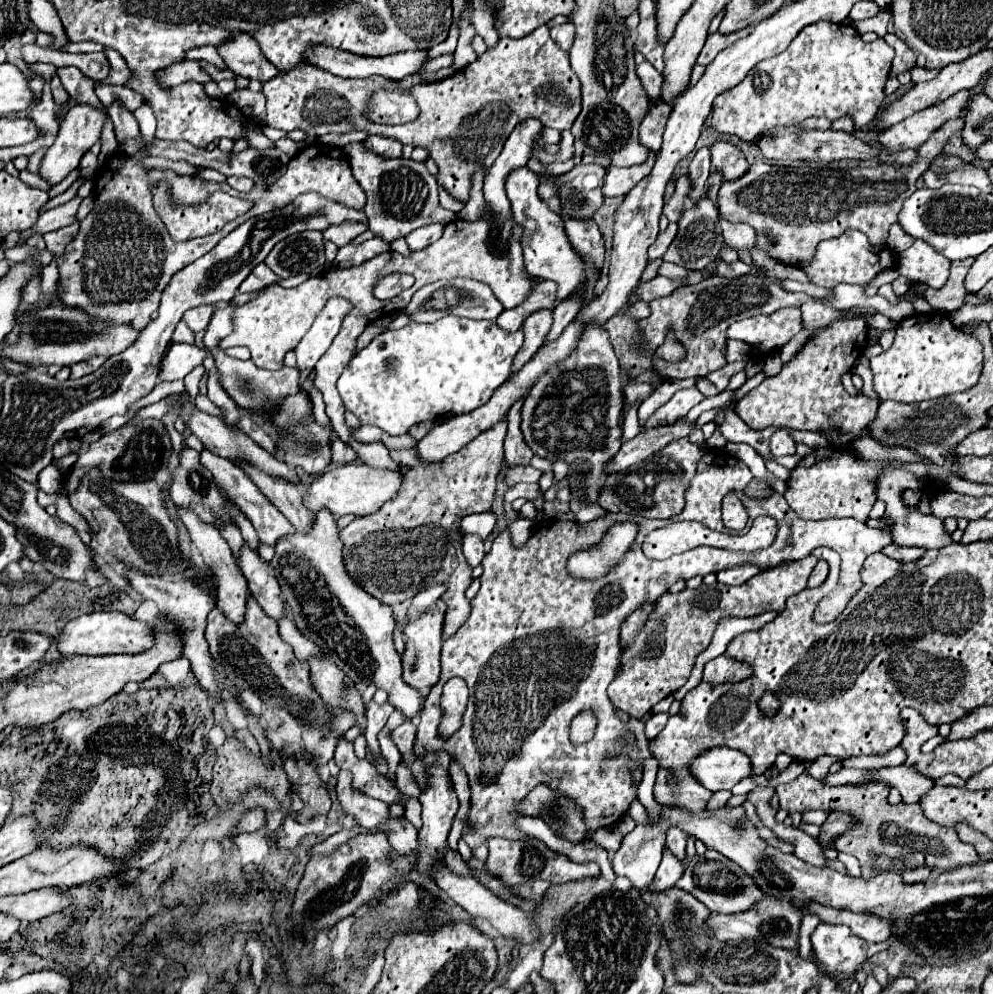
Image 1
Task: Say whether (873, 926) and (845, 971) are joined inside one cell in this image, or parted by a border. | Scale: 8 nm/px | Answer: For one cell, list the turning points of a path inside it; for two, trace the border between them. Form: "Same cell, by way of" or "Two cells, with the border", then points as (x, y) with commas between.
Two cells, with the border (821, 922), (831, 925), (847, 925), (848, 928), (851, 928), (854, 936), (860, 937), (869, 943), (880, 943), (889, 940)

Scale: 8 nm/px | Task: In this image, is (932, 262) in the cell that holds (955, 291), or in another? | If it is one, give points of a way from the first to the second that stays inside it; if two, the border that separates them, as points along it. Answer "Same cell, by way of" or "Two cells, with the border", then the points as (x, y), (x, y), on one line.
Two cells, with the border (921, 285), (928, 285), (933, 289), (943, 288), (950, 275), (950, 261)

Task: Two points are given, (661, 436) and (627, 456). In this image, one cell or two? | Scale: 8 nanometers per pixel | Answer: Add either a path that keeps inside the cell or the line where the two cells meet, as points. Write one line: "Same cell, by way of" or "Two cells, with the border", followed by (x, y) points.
Same cell, by way of (646, 451)

